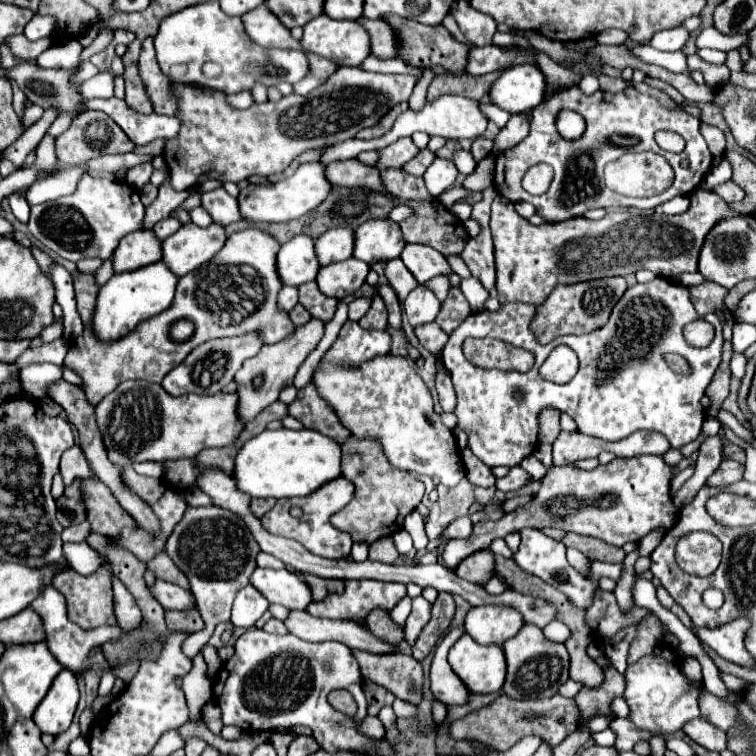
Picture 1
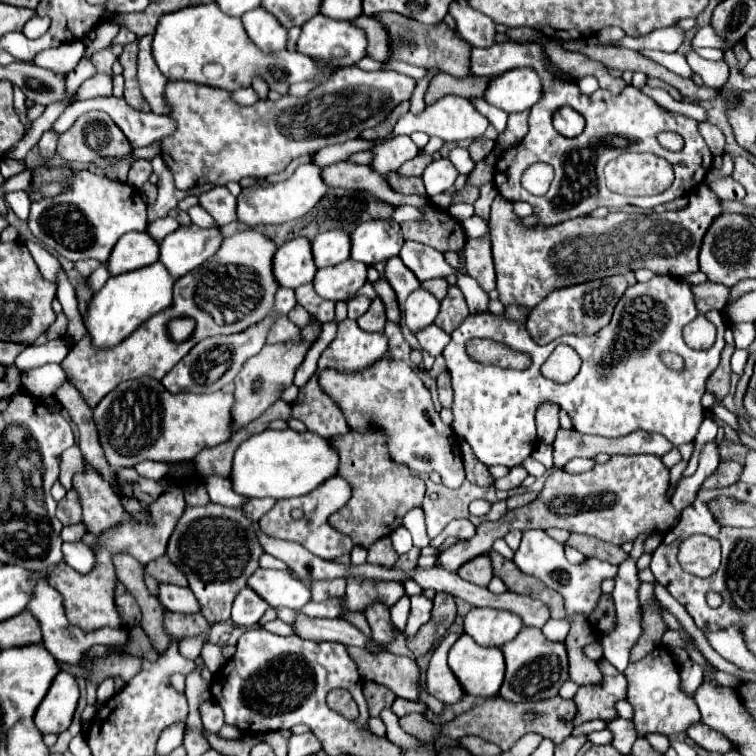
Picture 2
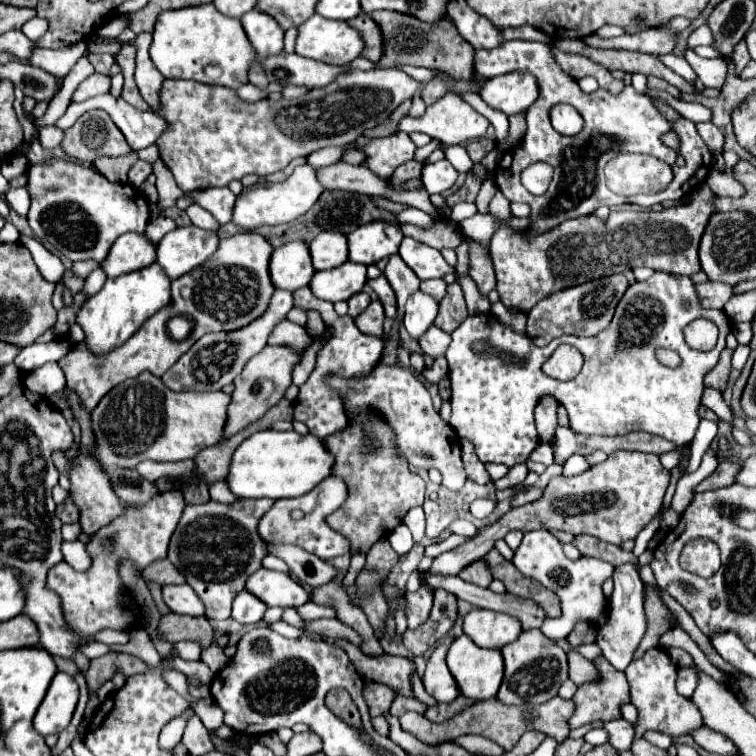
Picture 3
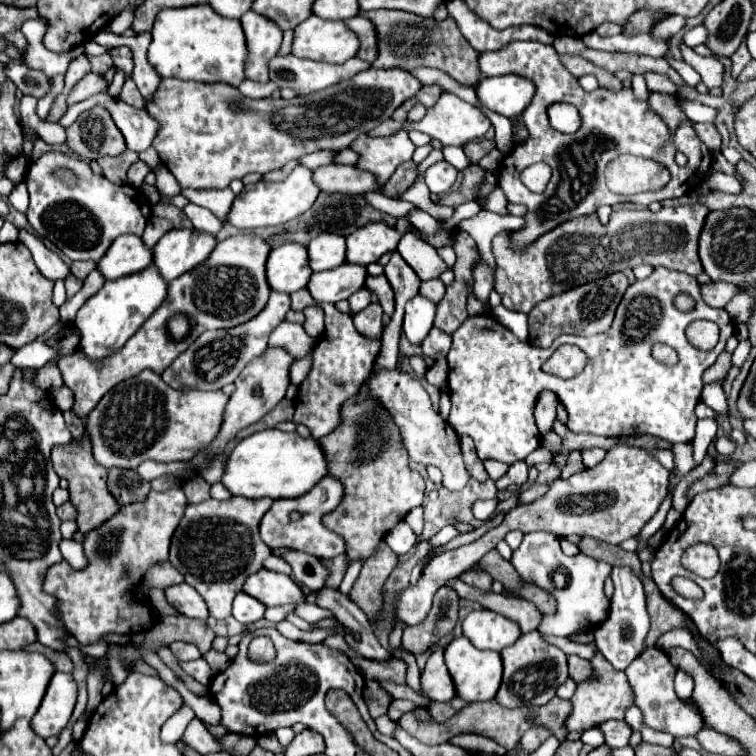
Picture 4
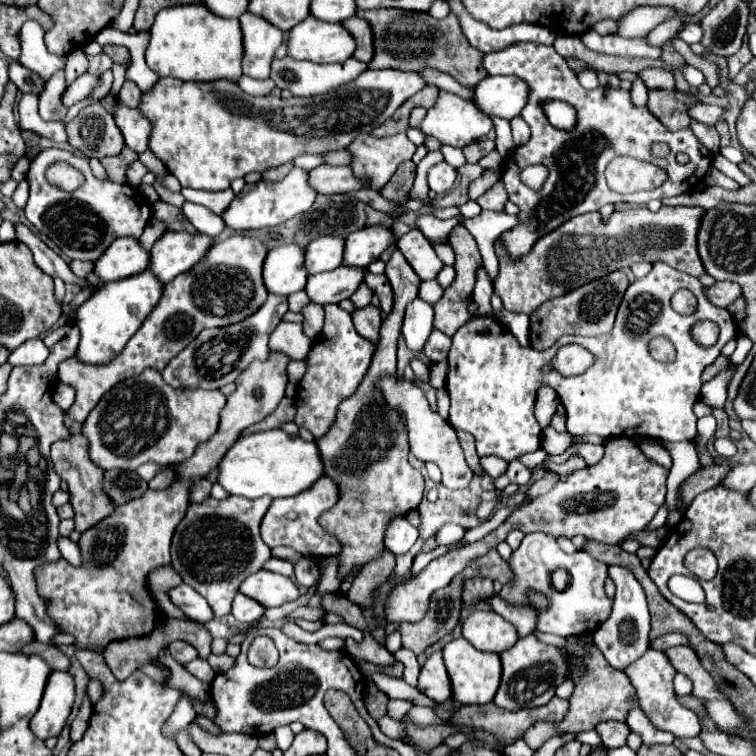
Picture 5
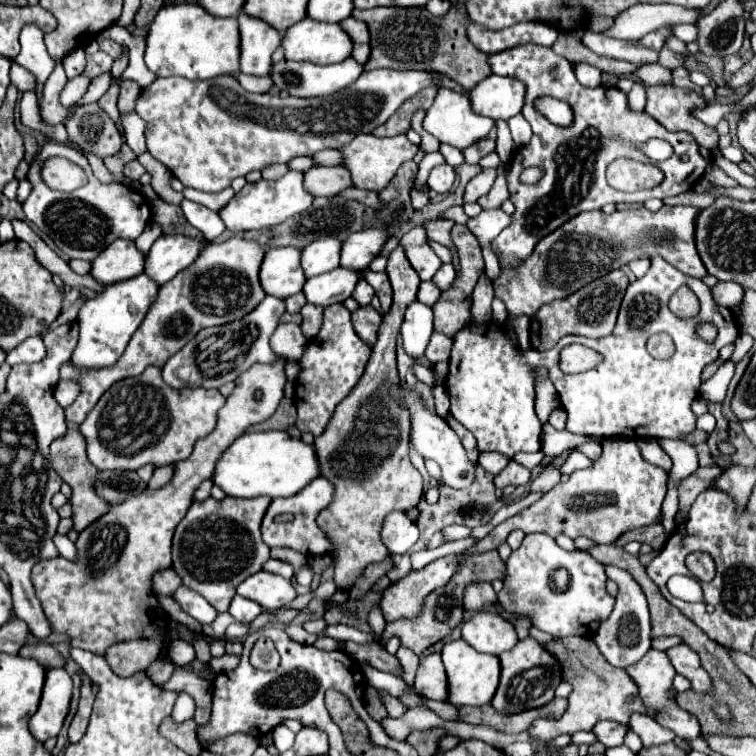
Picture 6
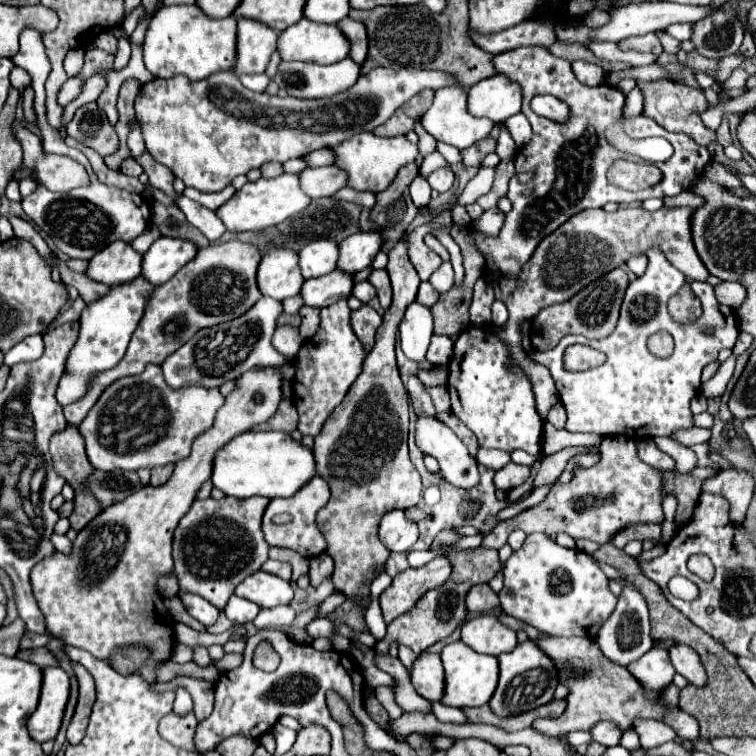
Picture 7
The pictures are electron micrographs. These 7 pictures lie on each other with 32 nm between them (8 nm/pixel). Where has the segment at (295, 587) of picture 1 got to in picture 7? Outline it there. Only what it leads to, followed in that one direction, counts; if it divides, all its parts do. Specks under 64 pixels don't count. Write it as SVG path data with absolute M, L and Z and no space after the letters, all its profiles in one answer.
M260 570L248 576L244 582L240 582L234 594L258 604L261 608L273 608L289 605L294 596L294 590L290 582Z

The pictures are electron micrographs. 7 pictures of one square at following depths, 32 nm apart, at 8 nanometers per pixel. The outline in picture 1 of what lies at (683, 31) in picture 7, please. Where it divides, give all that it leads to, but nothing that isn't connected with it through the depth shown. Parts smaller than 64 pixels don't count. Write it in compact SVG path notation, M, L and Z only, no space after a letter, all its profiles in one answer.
M702 28L698 38L696 38L696 46L698 48L716 48L716 50L734 50L738 46L744 46L748 40L748 36L724 36L720 32L716 32L716 28Z

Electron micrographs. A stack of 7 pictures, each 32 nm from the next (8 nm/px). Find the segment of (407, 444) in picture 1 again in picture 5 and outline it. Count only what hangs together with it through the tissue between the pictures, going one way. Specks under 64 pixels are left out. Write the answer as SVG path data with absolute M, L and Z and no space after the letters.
M382 378L378 382L378 388L384 392L384 398L388 400L388 404L392 404L394 408L398 408L408 424L408 440L410 440L410 450L414 452L416 458L420 458L422 462L436 462L442 470L442 484L446 488L466 488L470 484L470 480L474 478L472 468L466 464L464 458L464 450L458 442L458 436L454 432L454 428L448 424L448 420L444 420L442 416L438 416L436 412L430 410L428 400L424 396L424 392L418 388L418 384L408 382L408 380L398 380L398 378Z

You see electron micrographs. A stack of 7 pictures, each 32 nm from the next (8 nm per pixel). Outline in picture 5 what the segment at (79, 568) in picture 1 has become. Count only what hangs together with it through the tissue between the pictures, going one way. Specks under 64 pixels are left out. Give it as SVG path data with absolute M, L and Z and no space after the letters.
M60 536L58 538L58 548L60 548L62 558L66 558L70 564L80 564L80 548L78 548L76 542L72 542L70 538Z

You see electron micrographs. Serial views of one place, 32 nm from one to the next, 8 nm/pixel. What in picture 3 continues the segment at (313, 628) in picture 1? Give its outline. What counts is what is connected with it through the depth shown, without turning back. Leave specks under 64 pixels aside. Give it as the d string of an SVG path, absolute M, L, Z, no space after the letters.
M332 618L332 620L314 620L314 622L306 622L306 632L308 634L322 634L322 636L330 636L330 638L344 638L352 644L360 644L360 636L348 628L346 624L340 624L340 620Z

